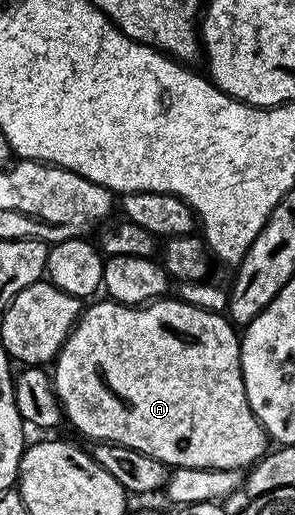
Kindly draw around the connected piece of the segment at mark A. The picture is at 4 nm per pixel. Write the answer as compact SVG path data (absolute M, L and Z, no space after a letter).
M162 297L148 305L104 302L90 302L82 310L81 318L73 326L73 330L69 332L67 341L61 347L61 352L57 354L51 364L53 391L57 395L57 402L61 404L61 413L67 423L70 423L79 434L86 435L89 441L114 443L115 445L123 445L127 449L139 449L139 453L147 453L151 457L155 457L169 469L194 467L195 469L241 471L252 467L262 455L266 454L271 440L247 401L243 373L241 372L241 341L238 332L233 332L235 330L234 324L224 314L196 307L180 297Z

